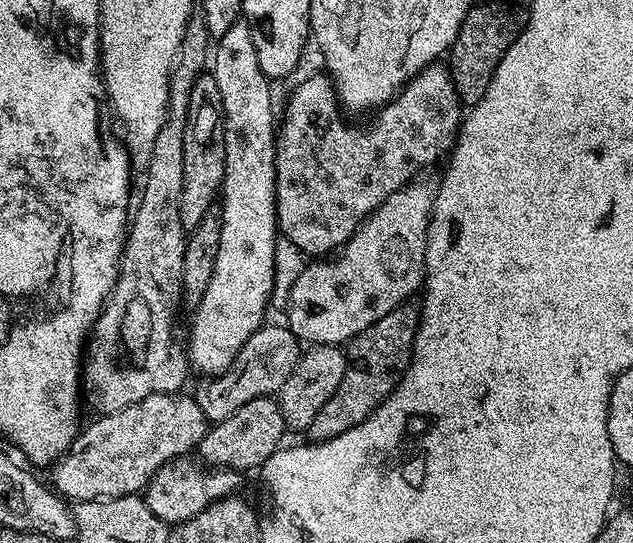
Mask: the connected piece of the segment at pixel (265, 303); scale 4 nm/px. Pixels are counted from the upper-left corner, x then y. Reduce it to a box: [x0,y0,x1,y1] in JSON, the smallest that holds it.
[185,20,277,376]

